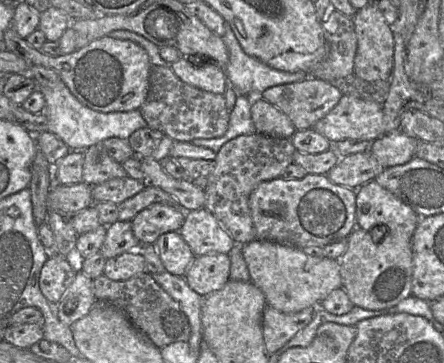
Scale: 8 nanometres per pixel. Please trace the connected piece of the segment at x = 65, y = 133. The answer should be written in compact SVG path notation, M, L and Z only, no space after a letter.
M63 82L55 86L38 87L45 99L44 114L47 118L47 130L58 136L73 151L83 151L88 147L116 137L128 139L130 135L141 128L148 127L140 110L103 113L83 105Z

